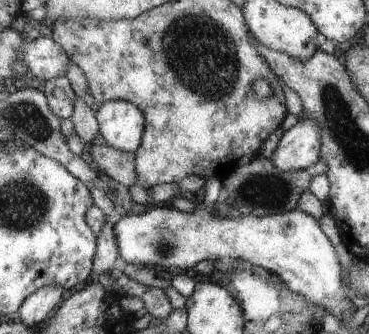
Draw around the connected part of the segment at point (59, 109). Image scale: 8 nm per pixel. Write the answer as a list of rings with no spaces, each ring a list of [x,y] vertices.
[[[56,77],[47,80],[44,85],[49,107],[59,115],[61,119],[70,118],[76,110],[77,95],[69,83],[67,77]]]

